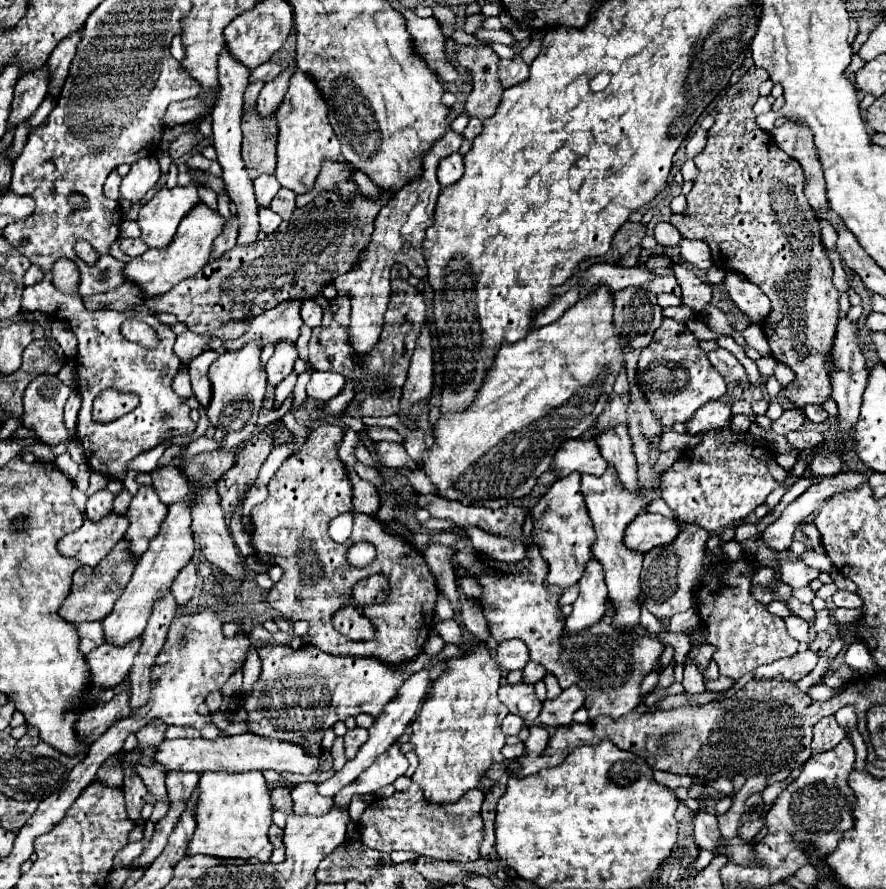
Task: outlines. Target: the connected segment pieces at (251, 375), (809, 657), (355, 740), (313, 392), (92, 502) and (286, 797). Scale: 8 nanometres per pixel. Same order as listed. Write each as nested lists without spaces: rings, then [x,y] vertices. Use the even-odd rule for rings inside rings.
[[[259,340],[245,344],[239,352],[223,352],[219,360],[215,360],[209,368],[209,382],[211,382],[211,402],[207,406],[207,416],[215,426],[215,440],[219,442],[221,450],[237,450],[245,440],[249,440],[255,432],[257,412],[263,406],[263,396],[267,388],[265,370],[259,362]]]
[[[805,650],[805,652],[797,652],[791,658],[759,666],[753,672],[753,676],[755,678],[779,678],[779,680],[797,682],[803,676],[807,676],[815,668],[815,664],[817,664],[817,654],[811,650]]]
[[[355,726],[355,728],[347,730],[347,734],[345,734],[345,754],[347,754],[347,758],[353,758],[357,754],[357,748],[365,740],[367,740],[367,730],[365,728]]]
[[[313,372],[311,382],[307,384],[307,394],[319,402],[331,400],[331,396],[339,394],[339,388],[343,388],[345,378],[335,372]]]
[[[103,488],[103,490],[95,492],[93,496],[89,496],[85,516],[87,516],[89,520],[99,520],[99,518],[103,518],[105,514],[109,514],[111,508],[113,508],[113,494],[111,494],[107,488]]]
[[[277,786],[271,790],[271,804],[273,804],[273,822],[279,828],[285,828],[285,818],[293,814],[293,798],[291,790],[285,786]]]

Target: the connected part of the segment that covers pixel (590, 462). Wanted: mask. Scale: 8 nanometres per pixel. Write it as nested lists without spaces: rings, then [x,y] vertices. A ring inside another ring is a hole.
[[[567,440],[555,454],[551,468],[559,476],[567,476],[571,472],[601,476],[605,472],[605,460],[595,440]]]

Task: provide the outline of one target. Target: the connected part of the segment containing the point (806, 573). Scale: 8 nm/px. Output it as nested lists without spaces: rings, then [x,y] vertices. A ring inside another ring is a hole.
[[[781,558],[779,560],[779,572],[781,572],[781,582],[789,584],[793,590],[807,586],[819,574],[819,570],[813,570],[805,564],[799,564],[791,558]]]

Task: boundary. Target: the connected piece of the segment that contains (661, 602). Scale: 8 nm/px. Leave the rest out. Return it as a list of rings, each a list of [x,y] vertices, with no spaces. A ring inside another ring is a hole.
[[[685,524],[681,534],[667,546],[653,548],[645,554],[641,572],[641,596],[645,596],[645,608],[657,618],[671,618],[677,612],[687,612],[695,602],[695,592],[699,590],[699,576],[705,568],[707,540],[709,532],[703,532],[697,524]]]

